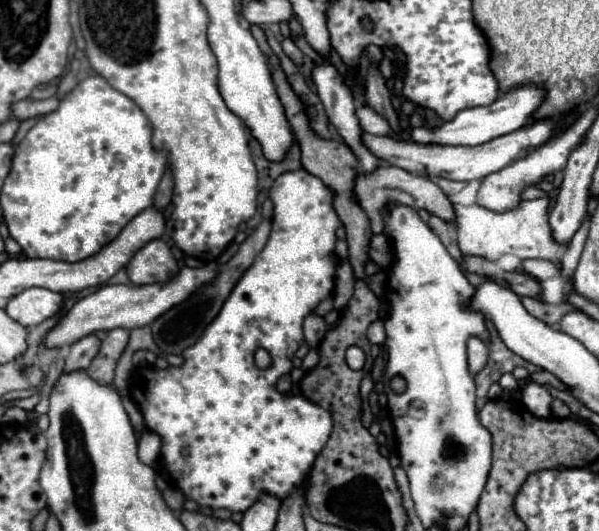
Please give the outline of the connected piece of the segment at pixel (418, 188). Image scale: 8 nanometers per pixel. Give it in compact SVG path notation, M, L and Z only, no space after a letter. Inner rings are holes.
M393 165L379 167L371 175L359 173L357 185L355 185L355 193L359 195L359 203L365 209L367 217L371 221L371 231L375 235L383 233L381 209L387 203L405 203L405 205L409 205L413 209L427 209L429 213L433 213L433 215L437 215L437 217L441 217L445 221L453 221L453 217L455 217L449 197L435 183L431 183L425 175L411 175L411 173L407 173L407 171L399 169L399 167L393 167Z

